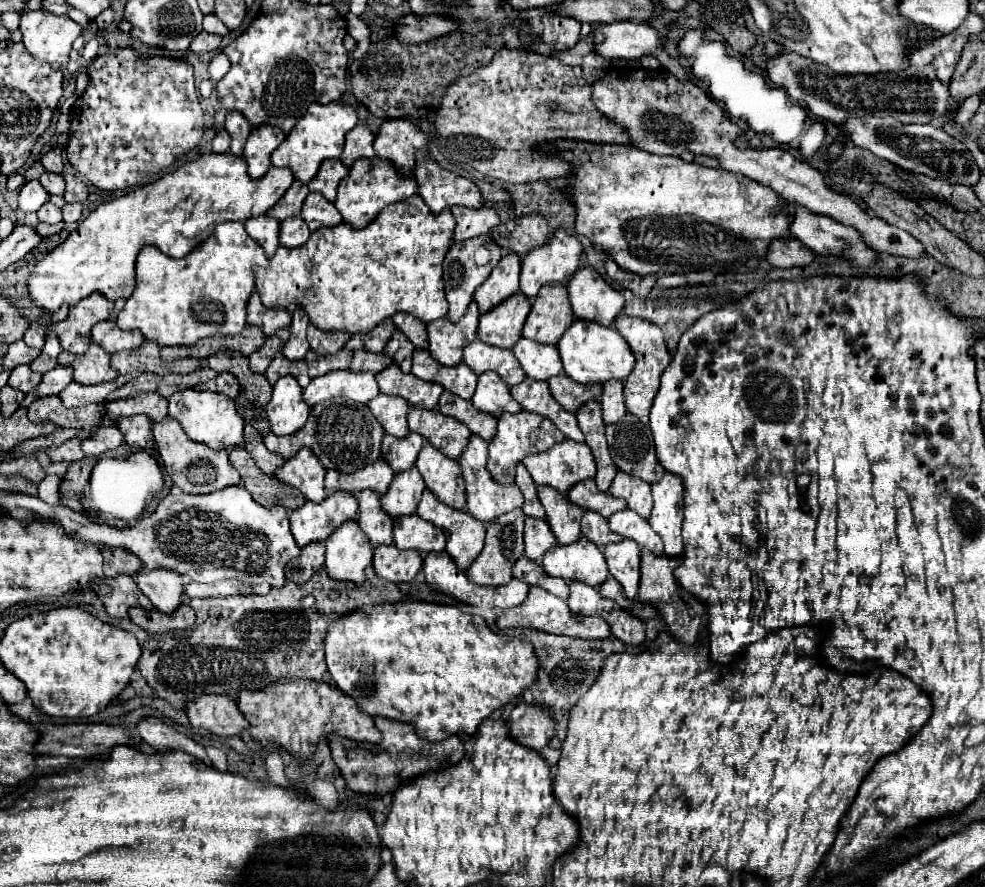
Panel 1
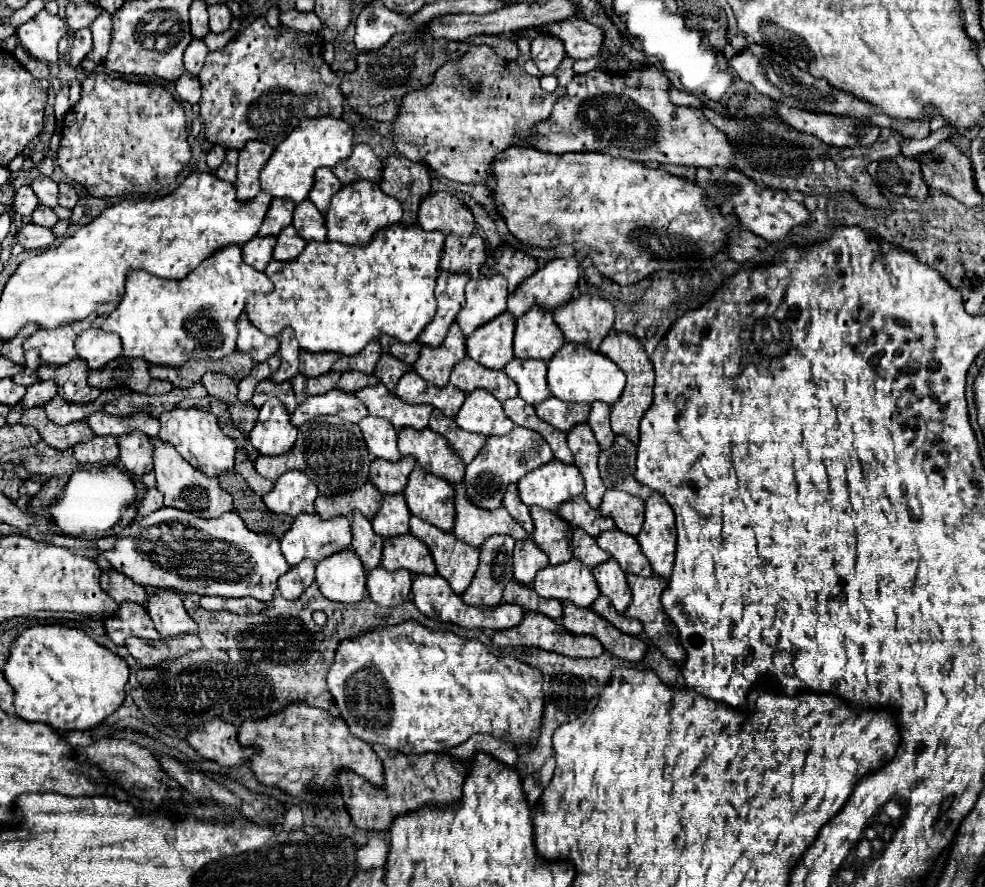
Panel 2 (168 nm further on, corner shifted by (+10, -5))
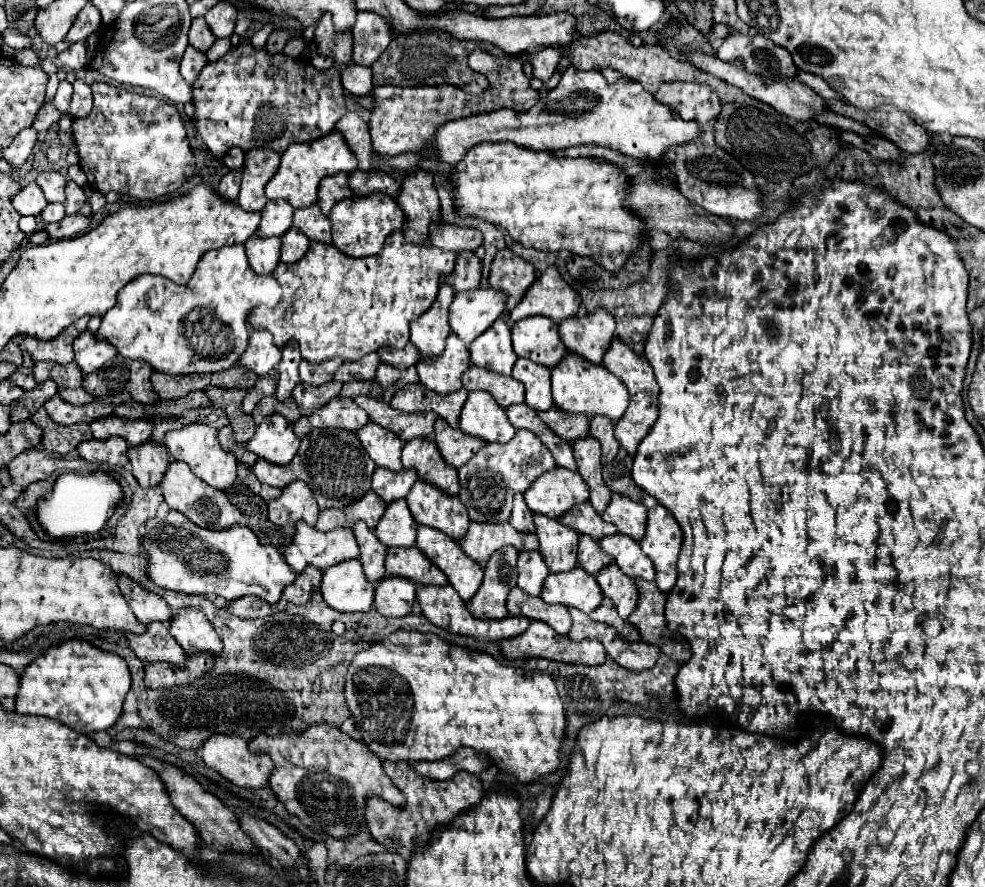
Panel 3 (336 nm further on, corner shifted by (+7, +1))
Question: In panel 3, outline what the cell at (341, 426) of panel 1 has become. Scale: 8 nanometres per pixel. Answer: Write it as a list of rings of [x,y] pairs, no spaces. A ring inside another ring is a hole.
[[[311,431],[301,439],[301,447],[291,463],[279,467],[267,463],[265,459],[257,459],[253,465],[257,479],[271,487],[283,489],[295,479],[305,481],[315,493],[319,509],[343,509],[349,503],[361,499],[371,489],[373,471],[375,463],[371,463],[371,457],[367,451],[363,451],[363,445],[359,445],[359,439],[353,431]]]

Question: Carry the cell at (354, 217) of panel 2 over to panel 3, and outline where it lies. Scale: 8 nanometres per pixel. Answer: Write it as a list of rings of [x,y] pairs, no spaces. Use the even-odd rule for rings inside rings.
[[[353,195],[351,199],[341,199],[339,203],[335,203],[329,219],[333,223],[333,245],[339,251],[351,257],[369,257],[381,253],[385,237],[391,231],[401,229],[405,215],[393,199],[387,199],[387,195],[367,195],[367,199]]]

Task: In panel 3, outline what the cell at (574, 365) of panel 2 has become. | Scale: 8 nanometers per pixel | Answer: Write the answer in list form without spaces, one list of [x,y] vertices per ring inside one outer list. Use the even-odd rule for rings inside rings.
[[[567,353],[567,359],[563,359],[559,367],[551,369],[551,385],[555,405],[567,413],[585,413],[589,417],[605,415],[611,421],[617,421],[629,405],[629,393],[627,387],[623,387],[621,379],[615,379],[615,375],[611,375],[601,365],[587,363],[587,359],[579,355]]]

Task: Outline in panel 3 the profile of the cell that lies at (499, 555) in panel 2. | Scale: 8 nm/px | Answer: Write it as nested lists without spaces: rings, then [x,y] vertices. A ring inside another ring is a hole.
[[[503,547],[487,559],[485,577],[479,591],[467,601],[467,609],[479,619],[503,619],[507,617],[505,599],[509,591],[517,585],[517,555],[515,547]]]

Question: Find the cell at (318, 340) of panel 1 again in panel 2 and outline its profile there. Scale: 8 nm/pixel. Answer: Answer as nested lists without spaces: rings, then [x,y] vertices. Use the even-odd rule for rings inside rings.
[[[300,353],[300,373],[304,377],[320,377],[328,373],[338,359],[338,353]]]

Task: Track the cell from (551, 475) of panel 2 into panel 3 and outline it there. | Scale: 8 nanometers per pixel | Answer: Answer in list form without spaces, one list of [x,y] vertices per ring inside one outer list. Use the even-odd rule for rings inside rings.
[[[553,467],[547,475],[541,475],[525,491],[525,503],[533,513],[547,517],[561,517],[573,505],[589,499],[589,487],[577,471]]]

